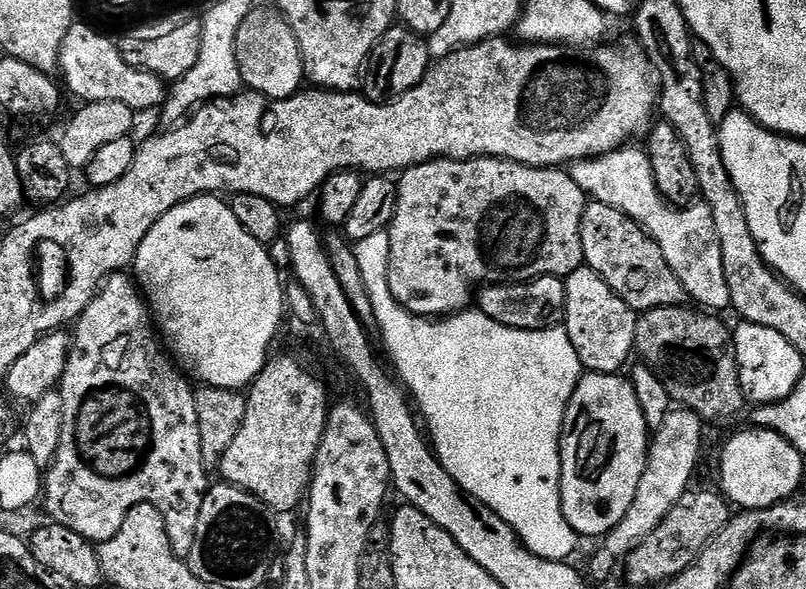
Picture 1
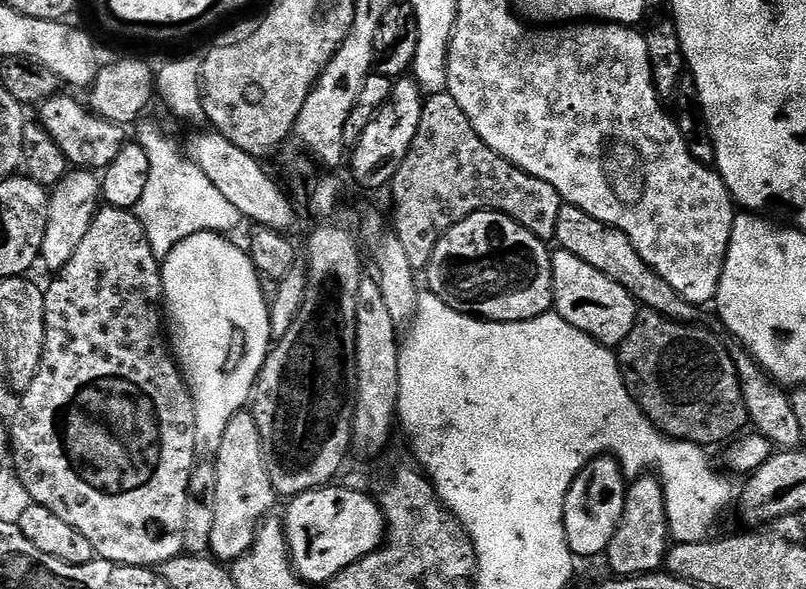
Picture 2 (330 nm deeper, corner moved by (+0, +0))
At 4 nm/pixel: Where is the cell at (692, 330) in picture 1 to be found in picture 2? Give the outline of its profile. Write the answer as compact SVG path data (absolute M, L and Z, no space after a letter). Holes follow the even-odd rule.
M649 308L637 311L634 326L618 349L620 373L624 385L628 387L628 393L659 432L673 440L685 440L691 444L723 445L741 431L739 428L743 424L749 423L740 380L736 377L731 351L727 347L724 349L706 329L692 327L696 326L671 320Z

